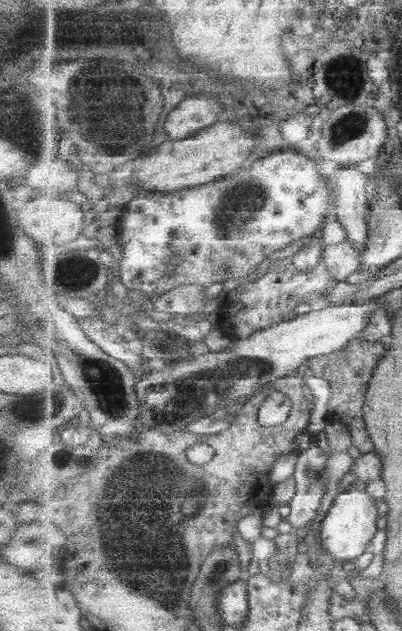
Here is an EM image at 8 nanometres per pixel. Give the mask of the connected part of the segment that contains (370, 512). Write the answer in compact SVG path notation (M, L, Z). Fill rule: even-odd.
M358 484L351 485L347 491L337 497L334 506L330 509L330 514L324 518L320 545L335 558L340 558L345 562L355 561L368 551L368 547L380 529L378 527L380 518L377 502L367 492L367 487L361 487Z

